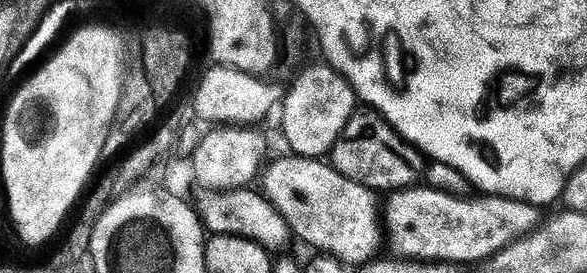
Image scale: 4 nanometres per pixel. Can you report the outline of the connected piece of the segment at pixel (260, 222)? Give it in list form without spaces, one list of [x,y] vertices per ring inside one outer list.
[[[245,187],[230,190],[203,190],[200,193],[200,196],[193,200],[193,207],[208,233],[217,236],[239,236],[243,240],[251,240],[254,244],[259,244],[271,254],[278,253],[287,238],[292,237],[293,233],[286,218],[260,191]]]

